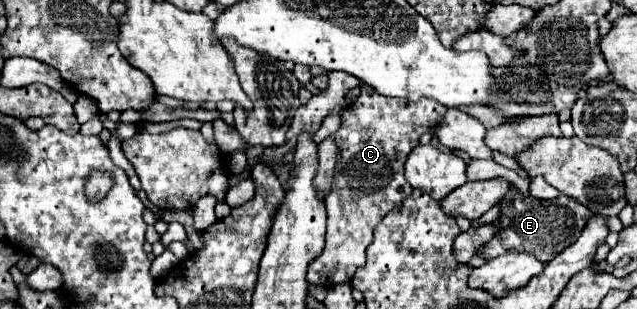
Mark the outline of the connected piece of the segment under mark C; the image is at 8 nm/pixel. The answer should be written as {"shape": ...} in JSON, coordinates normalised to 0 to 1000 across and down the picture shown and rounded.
{"shape":[[[568,275],[565,314],[540,353],[534,417],[521,437],[531,476],[521,599],[537,605],[524,605],[512,631],[512,799],[505,825],[484,858],[484,916],[509,929],[546,916],[559,871],[575,851],[575,799],[584,786],[587,735],[609,689],[625,683],[631,650],[647,625],[647,599],[634,573],[634,528],[644,489],[656,469],[659,437],[678,424],[697,366],[700,346],[688,340],[688,327],[662,320],[650,333],[612,320],[581,275]]]}

